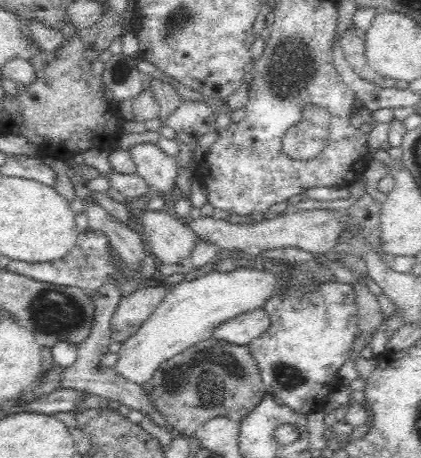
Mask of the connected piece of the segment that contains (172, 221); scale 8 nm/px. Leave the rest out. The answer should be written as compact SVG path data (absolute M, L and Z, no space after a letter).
M143 211L141 218L135 222L135 226L143 234L143 238L149 246L151 254L159 261L167 264L188 264L191 251L197 244L197 237L191 228L183 224L183 220L173 213L165 211Z

